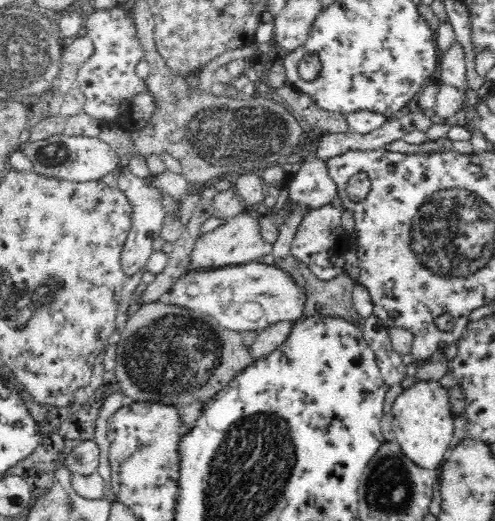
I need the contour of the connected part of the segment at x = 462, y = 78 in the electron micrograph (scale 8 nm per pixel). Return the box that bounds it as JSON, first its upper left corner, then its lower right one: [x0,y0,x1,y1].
[436,40,467,90]

